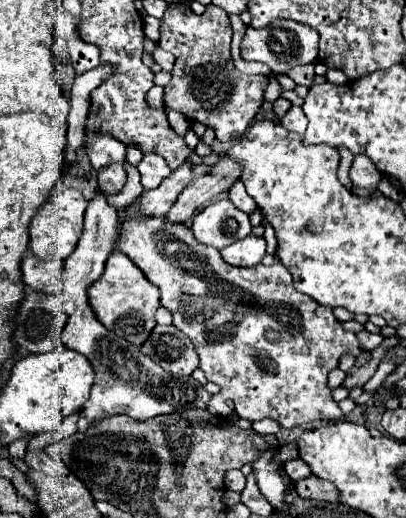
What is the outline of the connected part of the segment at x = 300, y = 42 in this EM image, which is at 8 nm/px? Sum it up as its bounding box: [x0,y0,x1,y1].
[241,19,319,73]

